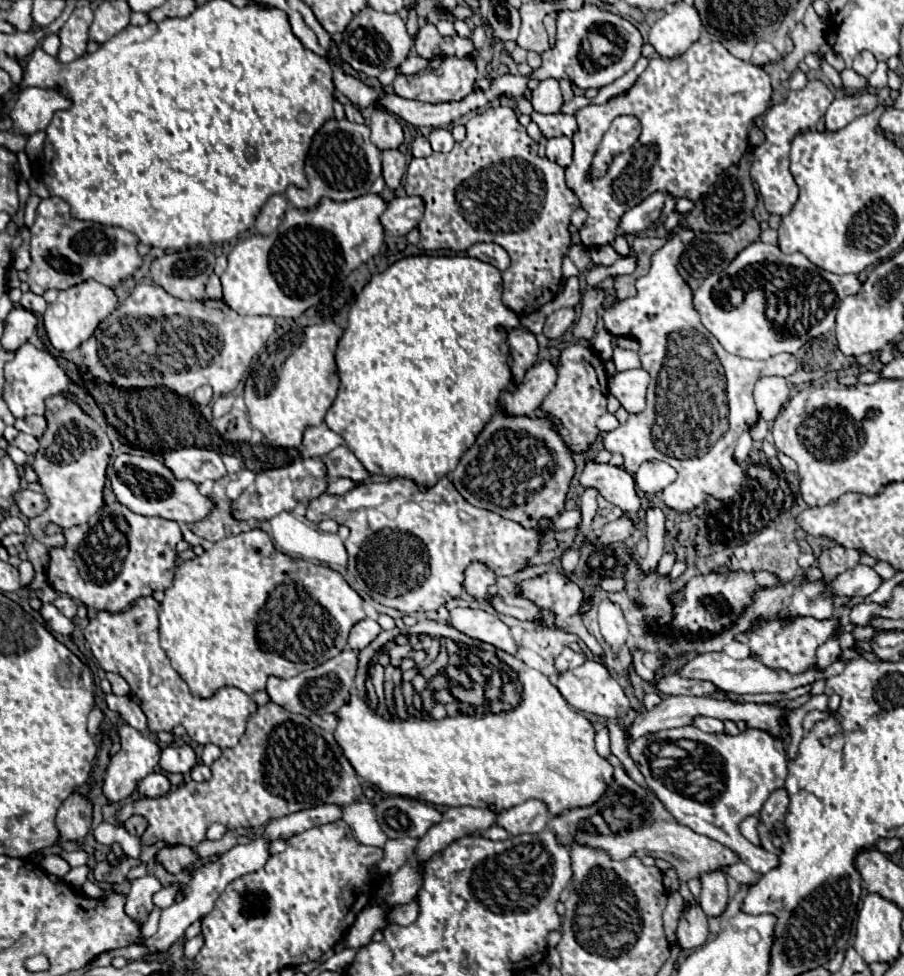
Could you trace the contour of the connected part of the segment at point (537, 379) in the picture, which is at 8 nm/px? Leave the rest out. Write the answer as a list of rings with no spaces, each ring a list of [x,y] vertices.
[[[541,361],[533,365],[525,379],[519,383],[515,393],[509,391],[501,397],[501,409],[509,415],[531,415],[543,403],[545,395],[555,387],[557,367],[551,361]]]

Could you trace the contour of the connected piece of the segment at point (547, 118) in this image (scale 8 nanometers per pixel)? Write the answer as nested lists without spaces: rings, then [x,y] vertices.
[[[533,111],[531,119],[539,125],[541,133],[551,139],[551,137],[573,137],[577,133],[577,119],[575,115],[565,115],[565,113],[553,113],[553,115],[543,115]]]

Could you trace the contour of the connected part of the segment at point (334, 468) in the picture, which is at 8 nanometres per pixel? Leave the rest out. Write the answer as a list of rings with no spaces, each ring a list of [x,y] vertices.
[[[341,445],[341,447],[333,449],[331,453],[327,453],[323,457],[323,463],[325,463],[327,475],[331,479],[347,477],[351,481],[361,483],[361,481],[365,481],[369,477],[369,473],[365,471],[365,467],[359,463],[359,459],[351,451],[347,451],[345,445]]]

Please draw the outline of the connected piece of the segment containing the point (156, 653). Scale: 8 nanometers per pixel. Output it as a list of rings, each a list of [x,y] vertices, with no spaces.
[[[153,597],[135,601],[123,615],[111,615],[107,611],[97,613],[85,629],[85,639],[89,641],[99,665],[105,671],[119,673],[129,683],[131,695],[137,695],[151,733],[171,731],[175,725],[183,725],[195,743],[213,743],[221,749],[235,747],[245,731],[247,719],[257,711],[253,699],[235,687],[223,687],[211,699],[191,697],[187,685],[179,679],[163,653],[159,635],[159,603]]]

